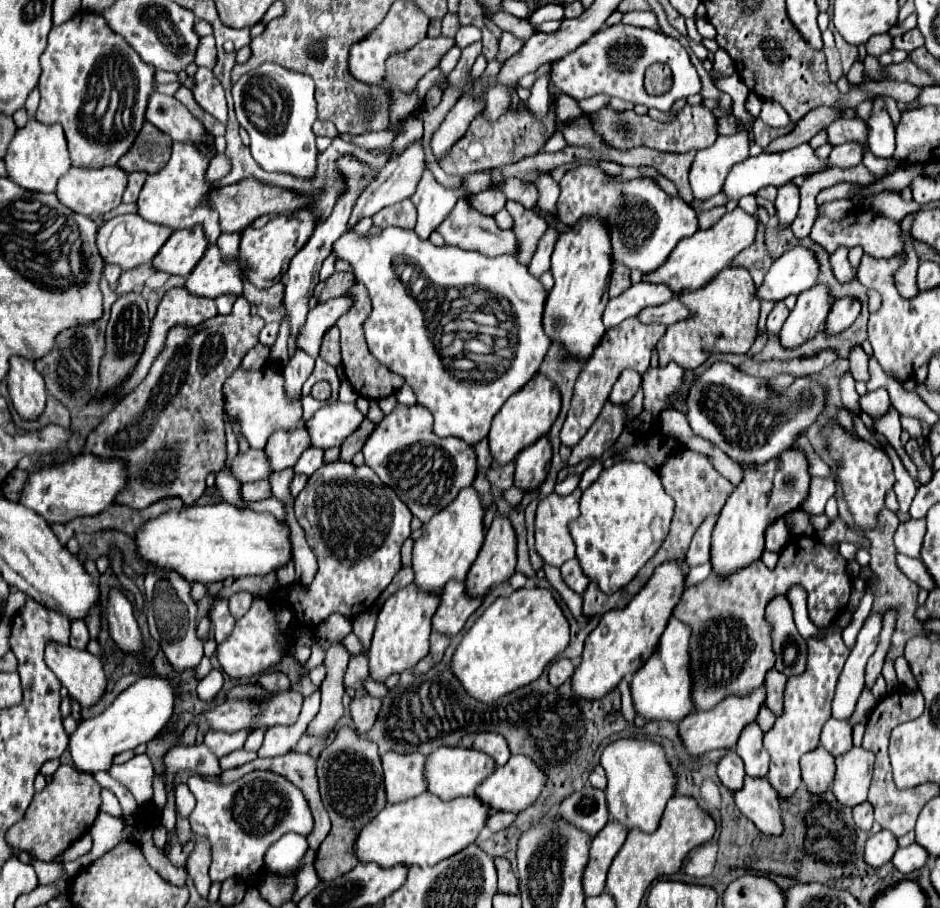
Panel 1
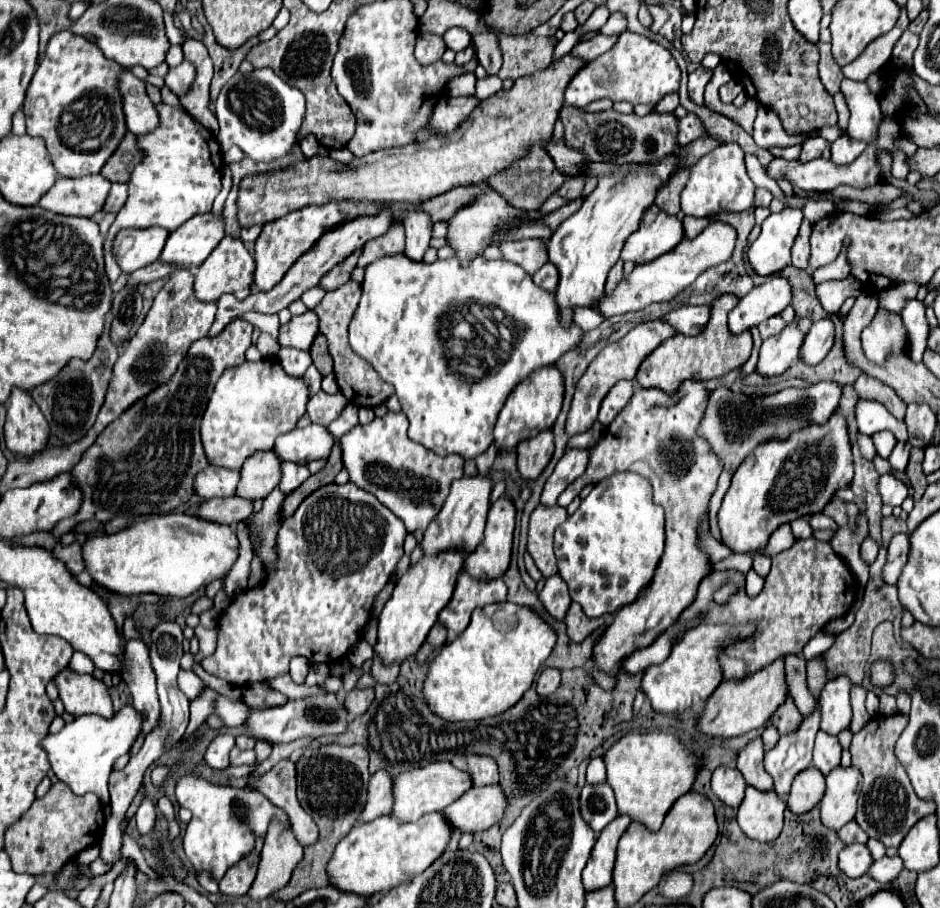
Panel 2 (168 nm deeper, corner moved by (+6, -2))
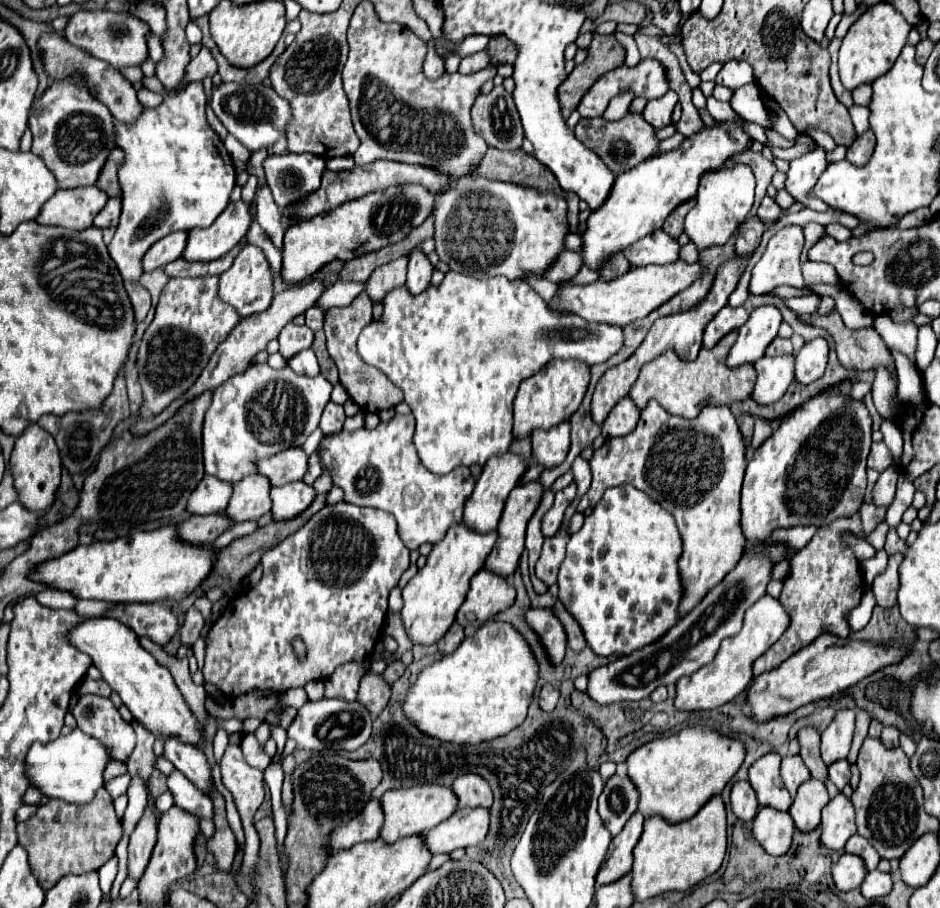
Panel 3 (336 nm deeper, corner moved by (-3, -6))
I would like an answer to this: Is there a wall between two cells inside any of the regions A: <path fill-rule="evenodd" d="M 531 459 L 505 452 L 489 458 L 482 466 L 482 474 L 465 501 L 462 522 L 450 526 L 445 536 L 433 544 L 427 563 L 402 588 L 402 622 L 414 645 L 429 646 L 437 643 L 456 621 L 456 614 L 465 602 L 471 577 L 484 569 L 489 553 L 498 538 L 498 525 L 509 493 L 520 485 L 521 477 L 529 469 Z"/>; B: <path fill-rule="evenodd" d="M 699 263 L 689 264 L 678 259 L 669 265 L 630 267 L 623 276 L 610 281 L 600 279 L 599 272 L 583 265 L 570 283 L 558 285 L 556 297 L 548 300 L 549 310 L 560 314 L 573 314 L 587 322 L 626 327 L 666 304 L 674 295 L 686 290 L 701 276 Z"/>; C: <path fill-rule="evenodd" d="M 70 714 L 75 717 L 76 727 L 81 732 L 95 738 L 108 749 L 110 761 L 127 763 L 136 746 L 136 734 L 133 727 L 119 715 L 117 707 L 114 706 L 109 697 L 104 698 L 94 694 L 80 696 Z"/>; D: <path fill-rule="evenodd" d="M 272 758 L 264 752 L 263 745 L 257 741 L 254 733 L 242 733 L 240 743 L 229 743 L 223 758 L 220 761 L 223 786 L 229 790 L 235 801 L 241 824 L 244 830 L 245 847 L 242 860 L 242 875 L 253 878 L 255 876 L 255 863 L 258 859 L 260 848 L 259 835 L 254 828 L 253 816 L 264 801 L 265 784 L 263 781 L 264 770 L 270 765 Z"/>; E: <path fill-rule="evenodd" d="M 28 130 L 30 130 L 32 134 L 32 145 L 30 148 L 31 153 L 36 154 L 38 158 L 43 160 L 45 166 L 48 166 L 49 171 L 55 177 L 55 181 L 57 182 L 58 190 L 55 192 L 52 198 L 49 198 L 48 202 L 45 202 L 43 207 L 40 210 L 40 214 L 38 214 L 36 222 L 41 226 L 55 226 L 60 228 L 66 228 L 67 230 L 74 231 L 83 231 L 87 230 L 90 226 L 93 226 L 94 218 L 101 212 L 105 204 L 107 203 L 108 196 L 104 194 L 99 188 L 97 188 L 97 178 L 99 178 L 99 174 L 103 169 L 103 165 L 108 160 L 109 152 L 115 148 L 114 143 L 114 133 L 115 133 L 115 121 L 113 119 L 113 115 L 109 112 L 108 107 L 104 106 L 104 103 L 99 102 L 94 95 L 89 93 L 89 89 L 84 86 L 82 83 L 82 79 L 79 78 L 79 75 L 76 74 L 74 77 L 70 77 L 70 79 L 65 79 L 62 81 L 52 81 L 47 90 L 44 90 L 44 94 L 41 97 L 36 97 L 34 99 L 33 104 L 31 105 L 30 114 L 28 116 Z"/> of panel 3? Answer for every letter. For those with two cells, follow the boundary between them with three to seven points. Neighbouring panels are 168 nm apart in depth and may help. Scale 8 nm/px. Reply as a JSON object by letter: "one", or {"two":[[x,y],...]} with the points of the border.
{"A":{"two":[[461,523],[477,532],[486,533],[492,529],[497,529]]},"B":{"two":[[600,279],[585,284],[570,282]]},"C":"one","D":{"two":[[240,743],[239,746],[243,758],[251,766],[257,767],[262,771]]},"E":{"two":[[95,185],[76,187],[58,189]]}}

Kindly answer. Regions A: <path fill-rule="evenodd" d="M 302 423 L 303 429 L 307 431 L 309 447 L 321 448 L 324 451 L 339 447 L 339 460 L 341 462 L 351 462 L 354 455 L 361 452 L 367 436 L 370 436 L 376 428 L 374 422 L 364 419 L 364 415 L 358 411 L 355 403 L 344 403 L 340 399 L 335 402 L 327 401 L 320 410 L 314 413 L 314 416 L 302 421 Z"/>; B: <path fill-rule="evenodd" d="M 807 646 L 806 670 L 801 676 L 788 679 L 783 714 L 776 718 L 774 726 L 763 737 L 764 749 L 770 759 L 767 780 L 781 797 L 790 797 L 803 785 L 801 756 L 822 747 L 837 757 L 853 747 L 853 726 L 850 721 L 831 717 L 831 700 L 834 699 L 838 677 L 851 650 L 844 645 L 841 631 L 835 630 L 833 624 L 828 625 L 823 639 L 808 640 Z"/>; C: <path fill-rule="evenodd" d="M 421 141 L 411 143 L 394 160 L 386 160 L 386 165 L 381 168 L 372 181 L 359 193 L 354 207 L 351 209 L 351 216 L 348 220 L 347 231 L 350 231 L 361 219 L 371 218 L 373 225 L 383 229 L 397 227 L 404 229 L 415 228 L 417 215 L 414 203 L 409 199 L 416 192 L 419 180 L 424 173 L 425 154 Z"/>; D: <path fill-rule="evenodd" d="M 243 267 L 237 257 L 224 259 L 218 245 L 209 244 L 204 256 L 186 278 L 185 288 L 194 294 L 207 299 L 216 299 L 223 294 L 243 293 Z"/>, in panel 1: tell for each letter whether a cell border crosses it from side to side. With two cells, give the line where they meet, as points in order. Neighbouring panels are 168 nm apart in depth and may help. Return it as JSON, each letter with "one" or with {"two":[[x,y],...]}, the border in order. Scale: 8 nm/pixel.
{"A":{"two":[[364,419],[351,433],[339,447]]},"B":{"two":[[831,717],[821,729],[819,746]]},"C":{"two":[[408,199],[406,198],[384,207],[371,218]]},"D":"one"}

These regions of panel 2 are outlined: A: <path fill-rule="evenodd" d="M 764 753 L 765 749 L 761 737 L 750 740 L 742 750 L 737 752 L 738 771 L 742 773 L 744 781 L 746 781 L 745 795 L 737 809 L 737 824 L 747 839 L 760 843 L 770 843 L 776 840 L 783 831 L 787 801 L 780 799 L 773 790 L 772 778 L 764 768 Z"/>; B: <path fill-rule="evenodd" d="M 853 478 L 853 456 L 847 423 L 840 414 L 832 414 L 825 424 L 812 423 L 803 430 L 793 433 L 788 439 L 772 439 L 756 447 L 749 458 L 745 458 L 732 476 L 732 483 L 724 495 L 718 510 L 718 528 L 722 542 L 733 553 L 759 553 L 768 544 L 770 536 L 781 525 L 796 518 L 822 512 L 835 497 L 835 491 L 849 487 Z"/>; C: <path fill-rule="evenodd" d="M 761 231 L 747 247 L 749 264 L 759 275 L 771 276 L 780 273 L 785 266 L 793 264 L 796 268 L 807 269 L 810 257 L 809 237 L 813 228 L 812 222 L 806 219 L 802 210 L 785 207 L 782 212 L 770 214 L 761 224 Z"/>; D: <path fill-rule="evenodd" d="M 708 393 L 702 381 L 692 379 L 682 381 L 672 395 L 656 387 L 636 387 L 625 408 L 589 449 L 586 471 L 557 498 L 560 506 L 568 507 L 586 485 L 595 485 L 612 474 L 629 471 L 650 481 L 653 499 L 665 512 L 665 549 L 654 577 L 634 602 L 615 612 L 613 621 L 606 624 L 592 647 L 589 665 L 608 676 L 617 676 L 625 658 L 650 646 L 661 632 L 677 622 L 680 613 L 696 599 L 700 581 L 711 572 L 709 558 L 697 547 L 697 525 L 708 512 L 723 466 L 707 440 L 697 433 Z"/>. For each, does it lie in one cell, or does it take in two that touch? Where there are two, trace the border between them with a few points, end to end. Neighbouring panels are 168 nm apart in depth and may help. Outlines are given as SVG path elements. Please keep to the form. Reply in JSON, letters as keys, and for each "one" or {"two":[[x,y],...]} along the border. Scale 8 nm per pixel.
{"A":{"two":[[746,785],[753,785],[763,790],[772,790]]},"B":"one","C":{"two":[[804,217],[790,246],[791,262]]},"D":"one"}

